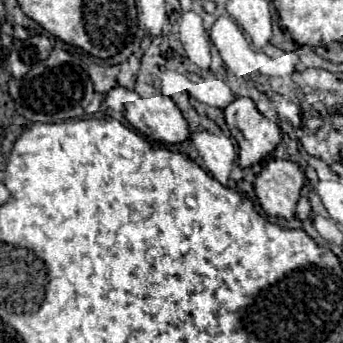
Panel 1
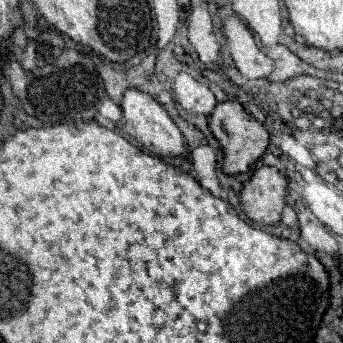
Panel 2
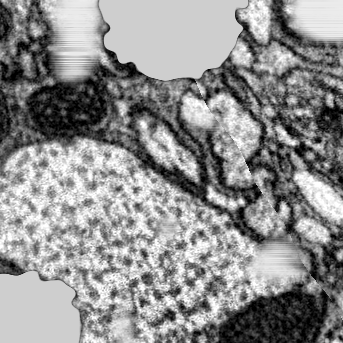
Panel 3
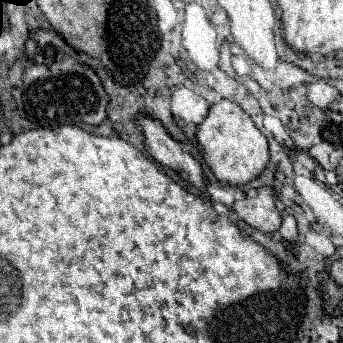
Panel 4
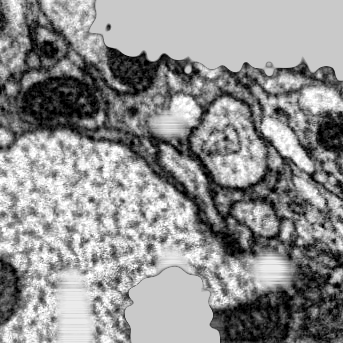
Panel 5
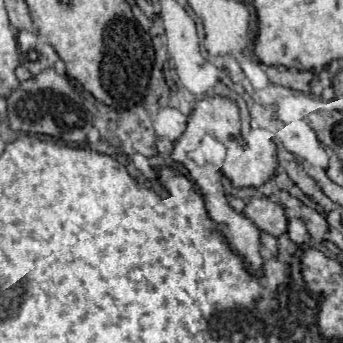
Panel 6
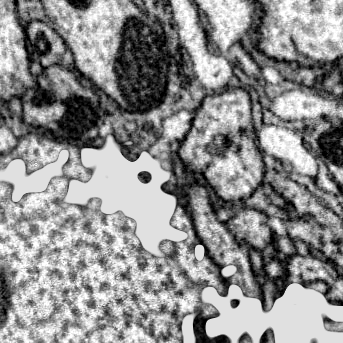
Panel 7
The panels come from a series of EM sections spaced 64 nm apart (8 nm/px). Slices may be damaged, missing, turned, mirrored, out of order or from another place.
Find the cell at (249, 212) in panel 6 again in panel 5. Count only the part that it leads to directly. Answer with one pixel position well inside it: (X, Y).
(259, 216)

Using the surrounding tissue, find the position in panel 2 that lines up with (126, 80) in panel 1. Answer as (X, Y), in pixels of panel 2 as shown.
(138, 77)

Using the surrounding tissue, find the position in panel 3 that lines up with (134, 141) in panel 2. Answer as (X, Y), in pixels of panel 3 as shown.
(140, 152)

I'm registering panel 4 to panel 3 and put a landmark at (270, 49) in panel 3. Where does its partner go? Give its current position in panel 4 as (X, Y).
(276, 60)

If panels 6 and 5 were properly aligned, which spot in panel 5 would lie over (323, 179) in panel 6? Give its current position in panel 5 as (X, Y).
(310, 186)

